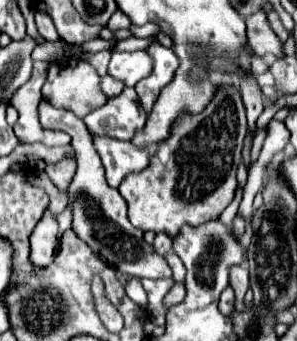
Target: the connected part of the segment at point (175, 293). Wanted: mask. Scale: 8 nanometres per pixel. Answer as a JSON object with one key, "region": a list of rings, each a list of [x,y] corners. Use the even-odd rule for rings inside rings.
{"region":[[[174,283],[174,287],[172,287],[172,289],[166,293],[166,297],[164,297],[164,305],[170,307],[170,303],[180,303],[184,293],[186,293],[184,285],[182,285],[182,283]]]}

